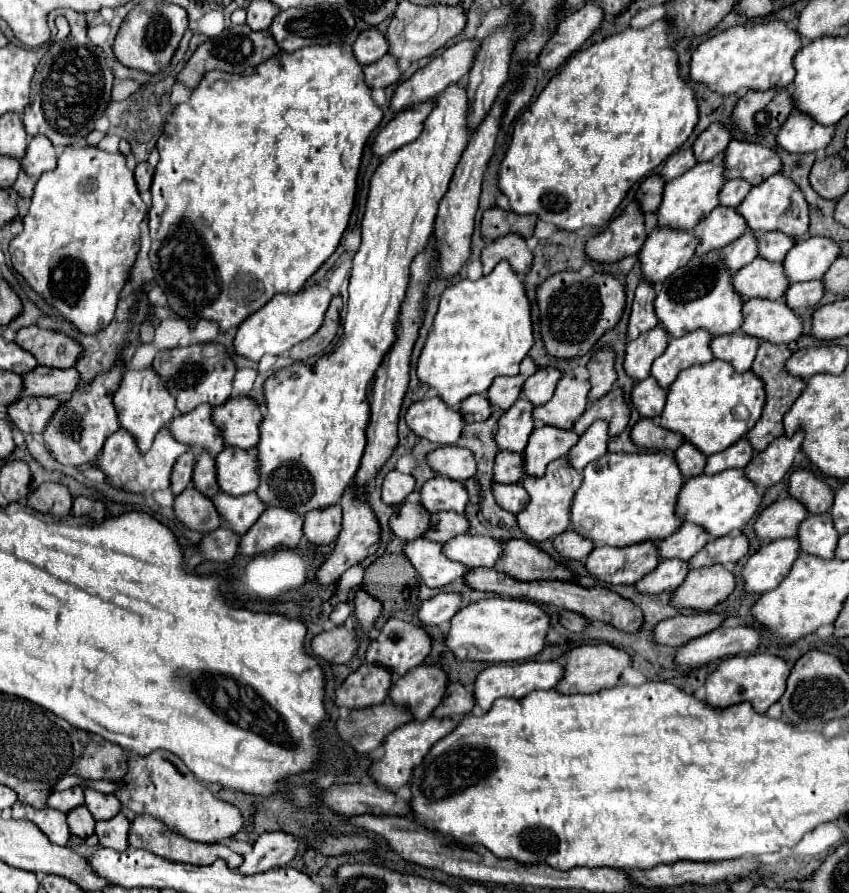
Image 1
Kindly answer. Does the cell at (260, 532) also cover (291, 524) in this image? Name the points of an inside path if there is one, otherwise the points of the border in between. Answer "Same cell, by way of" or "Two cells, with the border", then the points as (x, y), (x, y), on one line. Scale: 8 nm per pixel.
Same cell, by way of (273, 539)

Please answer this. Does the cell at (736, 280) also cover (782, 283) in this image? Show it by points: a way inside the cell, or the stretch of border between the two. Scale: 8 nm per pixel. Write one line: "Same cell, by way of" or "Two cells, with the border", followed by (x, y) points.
Same cell, by way of (777, 284)

